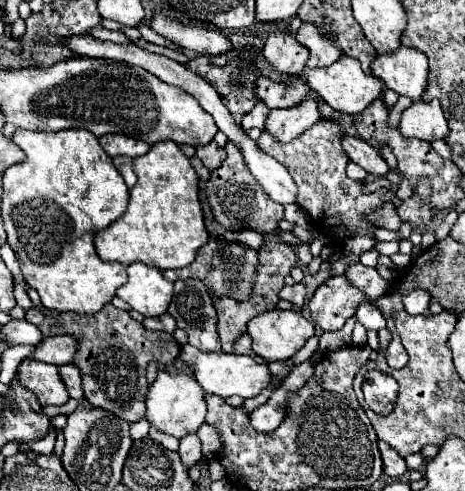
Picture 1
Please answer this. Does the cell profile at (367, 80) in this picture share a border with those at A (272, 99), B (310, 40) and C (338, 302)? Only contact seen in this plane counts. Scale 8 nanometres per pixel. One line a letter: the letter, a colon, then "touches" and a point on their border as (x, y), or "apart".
A: touches (306, 81)
B: touches (325, 65)
C: apart

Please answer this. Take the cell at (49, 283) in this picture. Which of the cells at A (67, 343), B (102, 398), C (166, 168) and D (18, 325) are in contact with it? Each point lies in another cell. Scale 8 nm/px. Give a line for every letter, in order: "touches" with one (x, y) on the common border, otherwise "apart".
A: apart
B: touches (86, 313)
C: touches (105, 228)
D: apart

